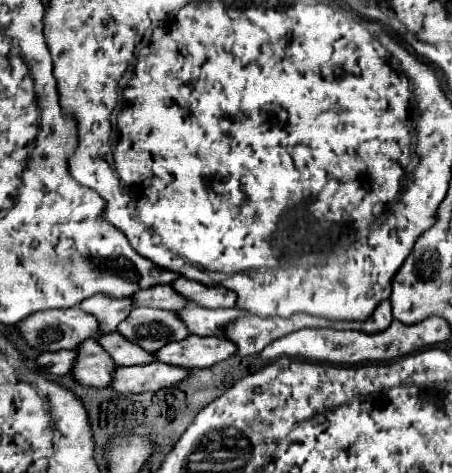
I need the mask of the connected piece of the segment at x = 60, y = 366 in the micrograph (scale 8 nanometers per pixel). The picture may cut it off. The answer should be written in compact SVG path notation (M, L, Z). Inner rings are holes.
M57 351L57 353L41 353L37 363L47 367L49 373L53 375L67 375L71 373L73 365L77 361L77 351Z

